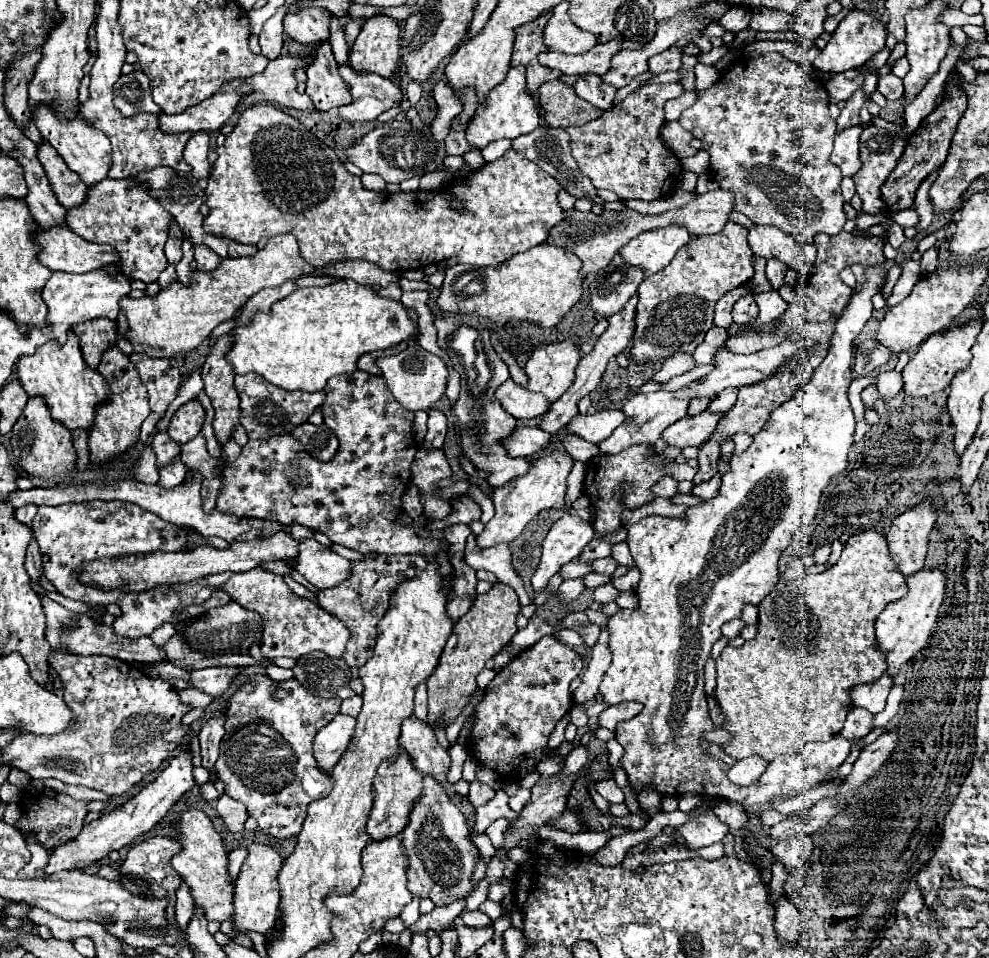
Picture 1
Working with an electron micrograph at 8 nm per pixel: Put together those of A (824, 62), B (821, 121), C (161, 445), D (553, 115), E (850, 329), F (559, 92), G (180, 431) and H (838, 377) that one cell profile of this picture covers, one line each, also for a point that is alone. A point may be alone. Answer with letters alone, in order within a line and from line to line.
A
B
C
D F
E H
G

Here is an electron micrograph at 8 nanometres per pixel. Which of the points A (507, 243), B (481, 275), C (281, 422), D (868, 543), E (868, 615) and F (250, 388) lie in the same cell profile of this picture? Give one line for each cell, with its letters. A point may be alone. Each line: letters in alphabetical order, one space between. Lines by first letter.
A
B
C F
D E

